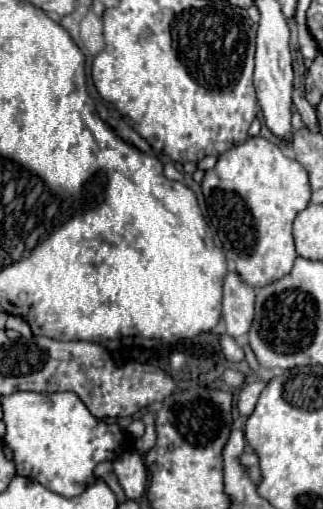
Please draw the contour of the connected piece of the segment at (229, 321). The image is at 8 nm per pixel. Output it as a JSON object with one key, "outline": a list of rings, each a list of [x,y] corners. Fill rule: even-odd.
{"outline":[[[228,273],[224,281],[222,317],[226,321],[226,331],[232,337],[242,337],[248,333],[254,317],[254,289],[242,283],[238,273]]]}

